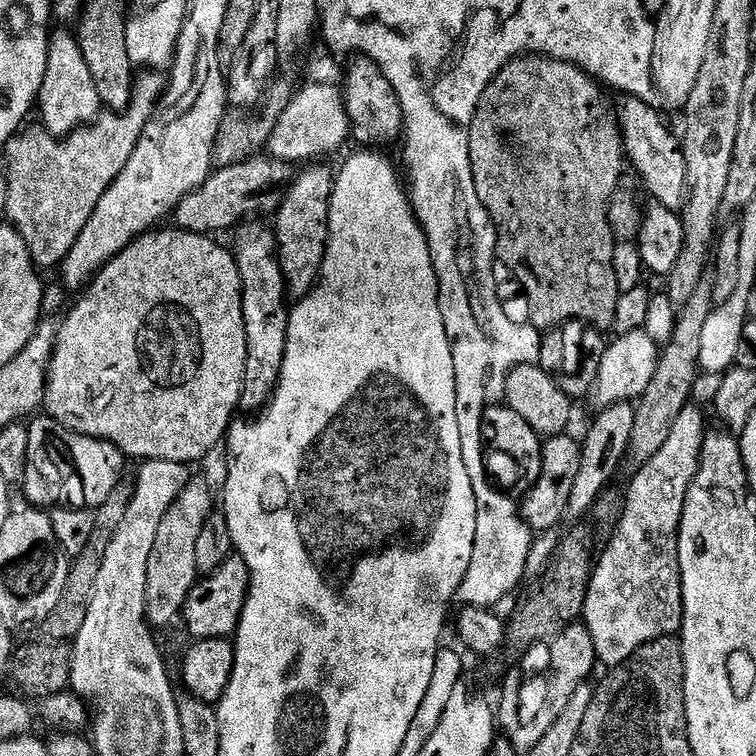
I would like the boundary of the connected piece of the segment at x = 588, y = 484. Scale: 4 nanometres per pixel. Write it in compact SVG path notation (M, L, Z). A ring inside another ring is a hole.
M631 403L615 404L612 408L597 411L596 421L588 428L588 433L582 436L580 449L580 465L578 478L574 478L574 490L570 490L570 502L567 515L584 516L593 511L597 500L604 495L608 484L620 468L620 459L623 461L628 454L630 434L634 431L635 407Z

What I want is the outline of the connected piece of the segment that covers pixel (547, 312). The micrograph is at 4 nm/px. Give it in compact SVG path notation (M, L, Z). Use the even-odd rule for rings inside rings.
M529 54L521 56L515 60L510 61L507 66L501 70L500 73L495 76L490 82L490 86L486 86L486 90L482 94L482 98L478 102L478 110L474 114L474 122L468 129L470 130L470 166L472 167L472 173L474 174L474 186L478 190L478 198L482 202L482 206L486 206L486 210L490 214L492 224L496 228L496 255L499 263L505 264L510 271L516 275L518 283L524 287L524 296L528 299L528 316L530 319L531 327L538 328L541 330L551 330L565 324L571 320L581 320L584 324L593 324L596 328L601 330L608 330L613 327L616 323L616 311L618 310L618 298L620 297L620 291L618 290L618 278L614 278L614 250L618 243L615 236L612 234L612 227L608 221L608 211L610 210L610 202L614 198L616 189L621 187L622 180L620 175L623 174L624 168L626 169L626 157L624 155L624 138L620 131L620 121L616 119L616 114L613 105L608 105L609 93L605 91L599 80L595 76L588 75L584 69L579 68L577 64L570 64L567 60L551 60L549 56L537 56L535 54Z

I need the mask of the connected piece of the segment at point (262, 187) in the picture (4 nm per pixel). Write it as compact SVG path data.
M267 155L253 156L251 160L229 168L216 168L212 175L202 182L182 202L178 202L174 213L175 227L181 232L193 232L199 236L217 234L235 229L249 218L268 218L280 209L284 193L294 179L291 163L273 160Z

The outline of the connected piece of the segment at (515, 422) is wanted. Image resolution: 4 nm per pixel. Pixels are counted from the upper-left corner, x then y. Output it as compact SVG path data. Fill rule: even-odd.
M492 405L483 414L483 438L485 440L485 464L489 477L501 491L520 498L528 493L542 474L542 437L523 421L507 405Z

